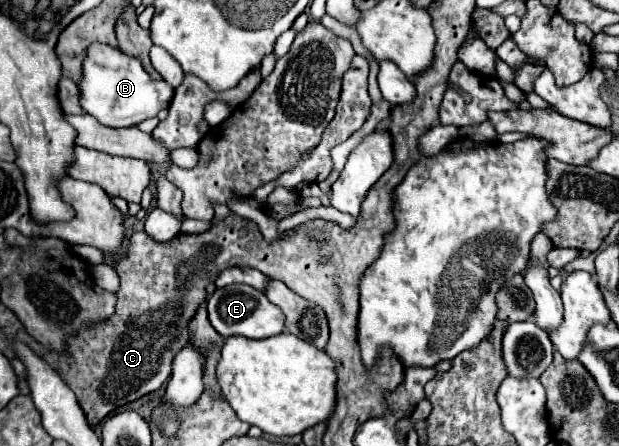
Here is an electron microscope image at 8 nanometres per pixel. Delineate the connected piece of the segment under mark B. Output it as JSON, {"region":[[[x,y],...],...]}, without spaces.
{"region":[[[91,46],[83,62],[81,106],[87,114],[95,116],[99,122],[111,128],[125,128],[143,122],[145,118],[157,116],[159,110],[167,108],[173,98],[173,88],[165,80],[153,80],[141,66],[137,58],[123,54],[109,46]]]}

